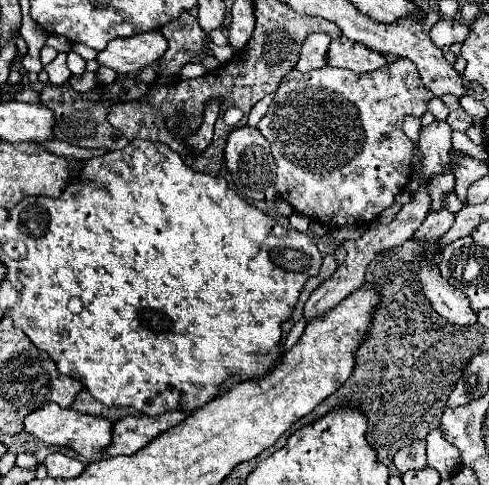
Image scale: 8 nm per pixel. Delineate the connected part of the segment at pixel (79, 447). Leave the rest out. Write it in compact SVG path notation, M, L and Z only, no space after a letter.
M54 402L44 404L42 408L34 410L24 420L24 430L28 434L34 434L38 440L56 446L56 448L68 448L80 456L84 456L88 462L96 462L104 458L106 448L112 444L112 422L106 418L80 414L72 408L60 408Z

